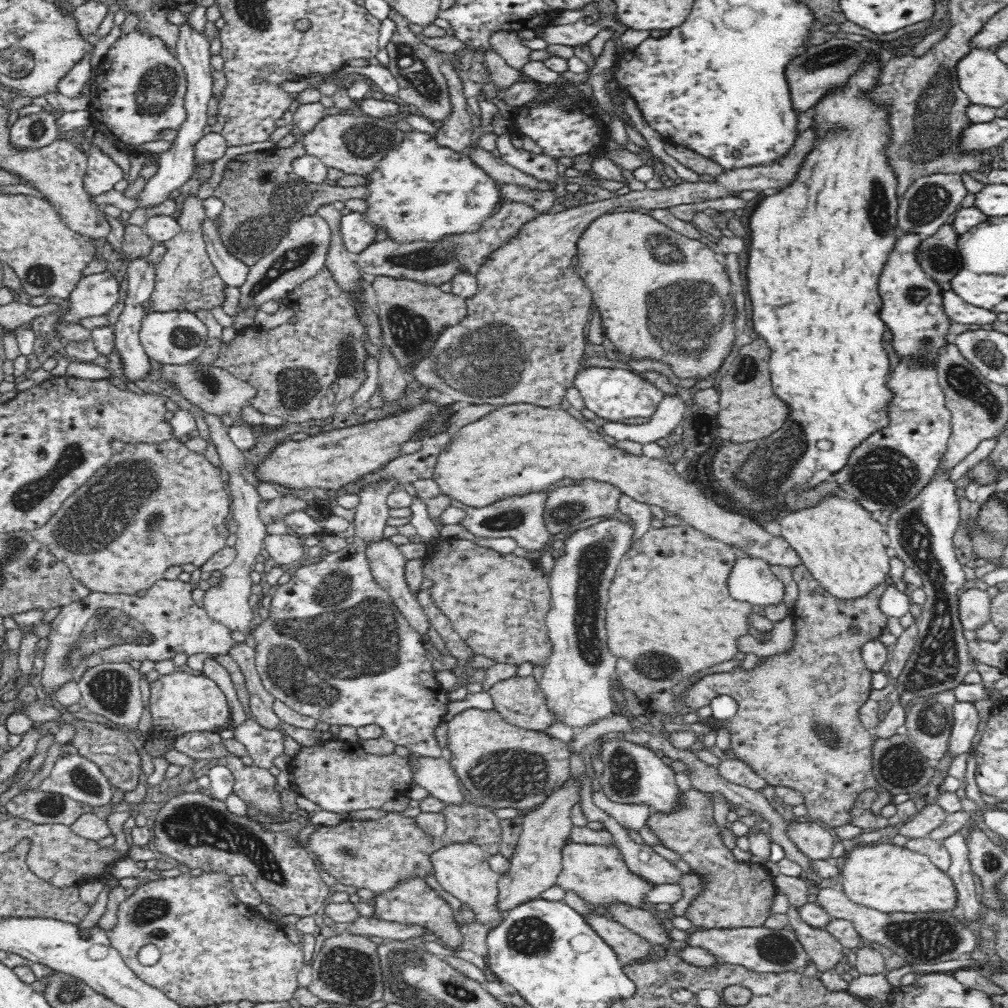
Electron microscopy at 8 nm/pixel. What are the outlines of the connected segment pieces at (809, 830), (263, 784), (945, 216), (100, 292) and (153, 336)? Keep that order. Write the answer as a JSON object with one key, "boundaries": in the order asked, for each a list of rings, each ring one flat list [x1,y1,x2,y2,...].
{"boundaries":[[[791,821,787,824,787,836,794,842,800,853,811,860,829,858,835,842,832,834,814,822]],[[228,753,226,767,235,776,233,792,248,805,254,805,256,809,276,817,281,814,280,793,274,790,277,778,270,774,269,770,256,765,246,766,240,761,240,757]],[[930,174,920,176,907,186,906,192,898,198,896,232,914,234,922,238,932,236,940,226,951,223,960,202,969,193,962,183,961,174]],[[115,269,82,276,69,295,69,308,61,320,77,323,79,318,113,314,120,294,120,284,113,273]],[[187,311,154,312,145,314,140,341,146,355,161,364,187,364,196,361,208,346,209,332,196,314]]]}

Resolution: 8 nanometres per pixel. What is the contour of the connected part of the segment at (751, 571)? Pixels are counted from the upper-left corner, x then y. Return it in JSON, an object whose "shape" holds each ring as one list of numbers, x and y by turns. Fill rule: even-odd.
{"shape":[[738,556,727,580,728,592,732,595,732,598,762,607,766,606,766,604,782,602,782,598,784,598,784,585,778,577,772,574,769,565,768,561,762,559,762,557]]}

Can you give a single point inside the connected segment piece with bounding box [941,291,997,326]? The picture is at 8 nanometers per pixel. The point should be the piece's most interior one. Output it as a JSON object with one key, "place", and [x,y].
{"place":[958,311]}

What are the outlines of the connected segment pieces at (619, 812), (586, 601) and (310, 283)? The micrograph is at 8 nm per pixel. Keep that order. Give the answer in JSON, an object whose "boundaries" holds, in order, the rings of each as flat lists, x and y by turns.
{"boundaries":[[[601,791,593,792,592,799,598,809,612,816,624,829,636,833,646,825,652,812,648,805,612,802]],[[606,518,600,519,597,523,584,528,576,530,573,533,566,534,564,536,563,546,560,548,560,551,563,554,554,562,553,570,549,576,548,586,550,587,550,610,546,614,546,624,547,624,547,633,548,638,550,639,550,656,546,660,544,665,543,676,540,680,541,689,544,691,545,697,547,698,547,703,552,712,557,714,557,718,562,718,568,726,579,726,588,727,590,722,594,720,600,721,603,718,611,716,615,712,615,704,613,703,613,689,612,689,612,678,615,677,615,669,617,665,617,657,612,654,606,647,606,605,609,599,609,588,612,584,612,579,618,571,620,561,622,557,629,551,629,548,634,544,632,539,633,534,635,533,635,528,632,520,621,521,617,518]],[[326,266,286,295,284,304,294,308,295,324,286,323,272,330,254,326,238,332,230,343,221,343,213,365,224,368,234,377,250,383,254,388,254,399,249,404,261,413,273,414,292,424,300,425,308,420,323,423,334,415,334,409,342,400,354,396,364,383,364,361,367,352,362,345,367,339,367,331,358,319,353,306,353,296,338,287]]]}

